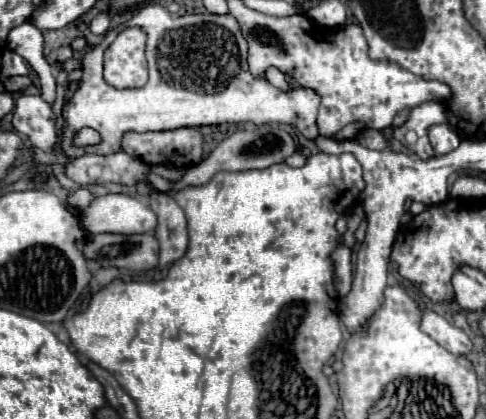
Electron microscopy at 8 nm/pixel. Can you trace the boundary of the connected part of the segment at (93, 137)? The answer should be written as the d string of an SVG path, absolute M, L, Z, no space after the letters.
M83 128L83 130L75 132L75 136L73 136L73 144L75 146L95 146L99 142L101 142L101 136L93 128Z

